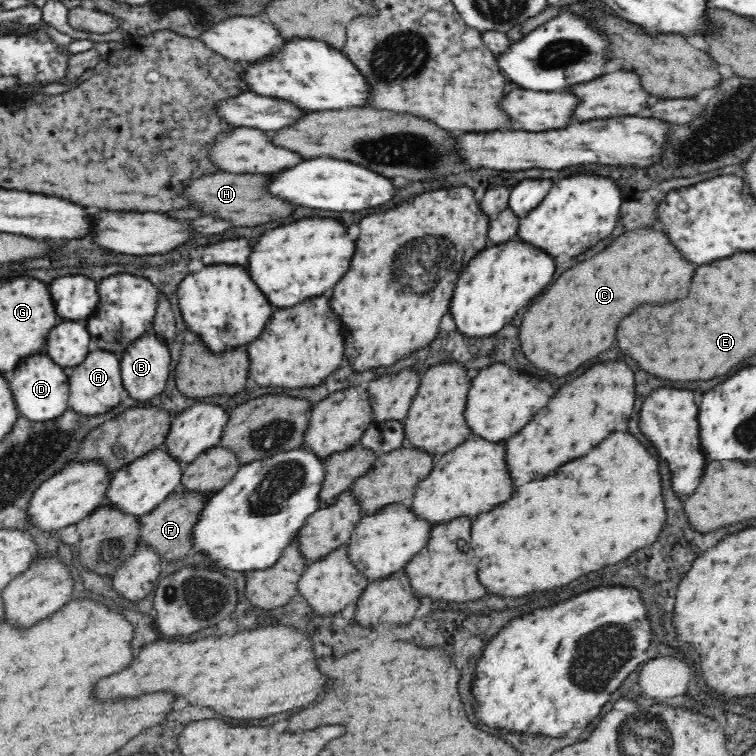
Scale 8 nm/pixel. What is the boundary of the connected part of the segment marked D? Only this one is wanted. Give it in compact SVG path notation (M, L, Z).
M28 356L16 366L12 376L8 378L10 390L14 392L16 408L21 416L34 422L44 422L58 418L69 408L68 371L63 366L52 362L48 356Z

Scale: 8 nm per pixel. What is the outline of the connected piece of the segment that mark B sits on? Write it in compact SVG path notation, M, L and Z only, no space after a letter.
M154 330L136 338L120 357L123 387L129 396L139 402L148 402L160 394L170 378L170 351L165 339L160 338Z

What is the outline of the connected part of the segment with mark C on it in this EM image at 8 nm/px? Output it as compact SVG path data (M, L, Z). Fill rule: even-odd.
M642 228L642 230L630 230L618 236L610 248L604 248L600 254L572 266L566 270L560 278L556 278L554 284L550 284L544 294L540 294L528 312L524 314L524 322L520 326L520 342L526 358L540 370L546 370L556 376L564 376L568 372L574 372L578 366L584 362L596 358L604 350L612 348L616 340L616 328L618 322L628 316L632 310L636 310L638 304L656 304L656 302L666 302L674 298L682 298L688 294L692 276L694 276L696 266L688 262L676 248L670 248L666 242L666 234L660 230L652 228ZM566 324L576 324L576 334L562 334L570 332Z

